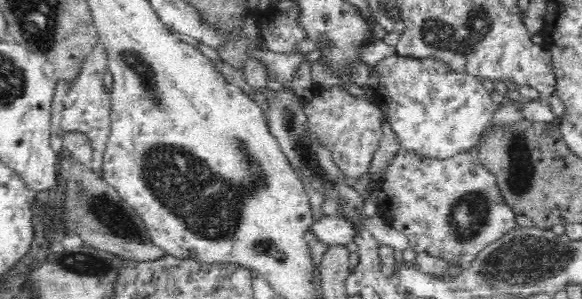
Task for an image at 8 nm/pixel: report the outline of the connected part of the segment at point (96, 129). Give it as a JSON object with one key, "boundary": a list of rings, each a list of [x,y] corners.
{"boundary":[[[98,42],[87,56],[76,82],[69,86],[65,80],[59,80],[51,100],[51,128],[62,134],[65,132],[83,132],[92,146],[90,167],[100,178],[104,176],[102,164],[110,132],[111,95],[105,87],[105,72],[108,70],[105,48]]]}

